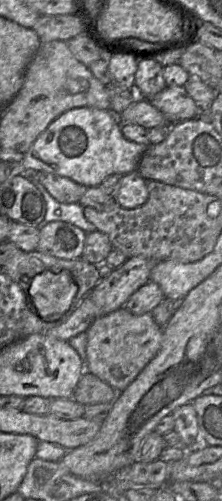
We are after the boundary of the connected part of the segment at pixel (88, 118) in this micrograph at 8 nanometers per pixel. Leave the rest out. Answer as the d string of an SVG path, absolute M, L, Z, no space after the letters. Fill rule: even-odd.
M91 107L70 109L36 138L20 164L16 164L19 167L16 173L52 173L86 187L98 187L113 174L125 175L136 171L147 146L127 140L120 128L121 122L110 110Z

